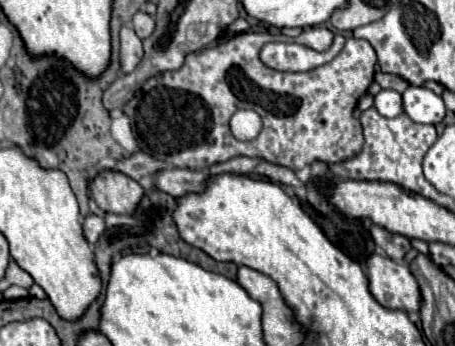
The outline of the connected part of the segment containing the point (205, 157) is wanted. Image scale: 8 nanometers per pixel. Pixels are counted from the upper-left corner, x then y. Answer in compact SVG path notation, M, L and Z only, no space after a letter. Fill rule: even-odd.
M243 32L233 36L227 44L205 48L199 54L191 52L179 70L169 70L147 80L139 96L135 94L123 106L123 112L131 120L131 128L137 138L139 150L165 162L167 166L193 170L207 170L209 166L227 162L235 156L261 156L267 162L277 162L297 172L305 166L311 166L315 160L337 164L355 158L363 148L363 130L361 122L353 118L353 110L357 106L357 100L367 92L367 88L373 82L377 62L373 46L367 40L349 38L343 50L331 62L303 74L285 74L279 70L265 68L265 64L259 58L263 46L265 32ZM241 108L255 110L263 120L259 136L251 142L241 142L233 138L229 130L229 118L235 114L235 110Z

